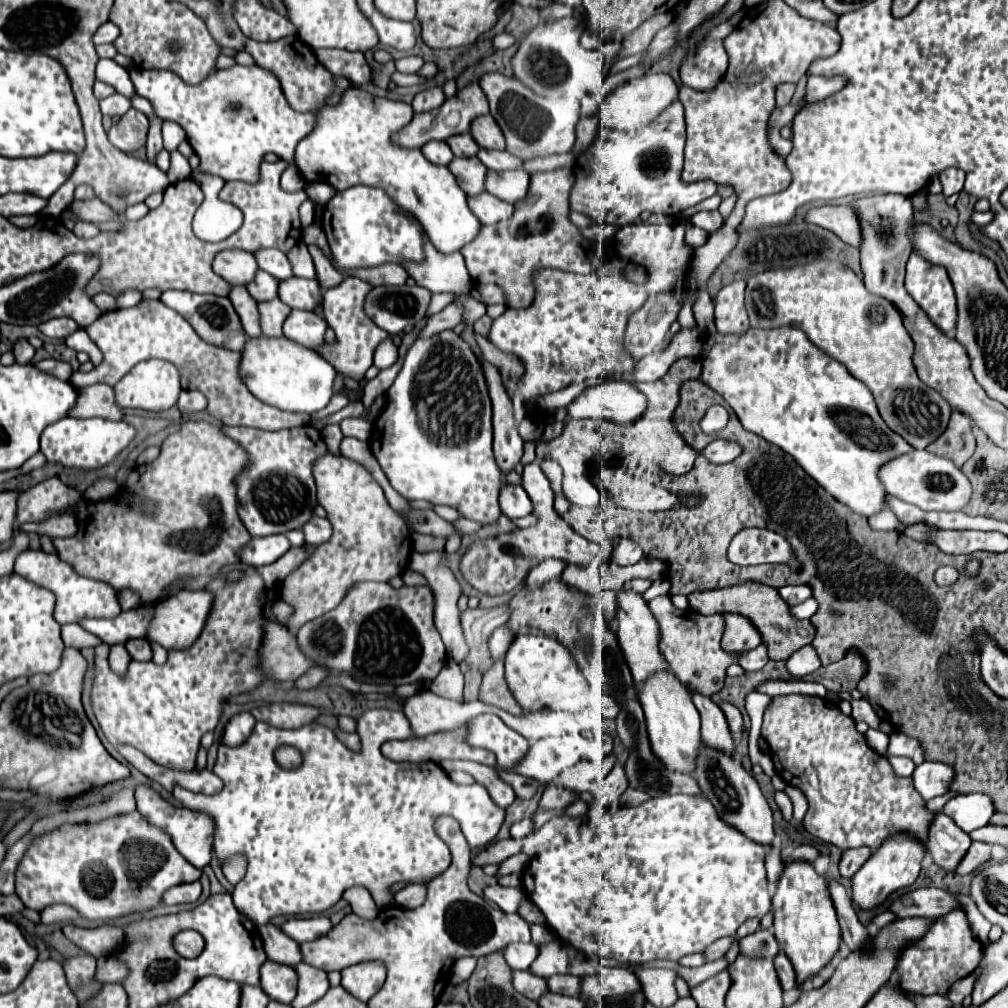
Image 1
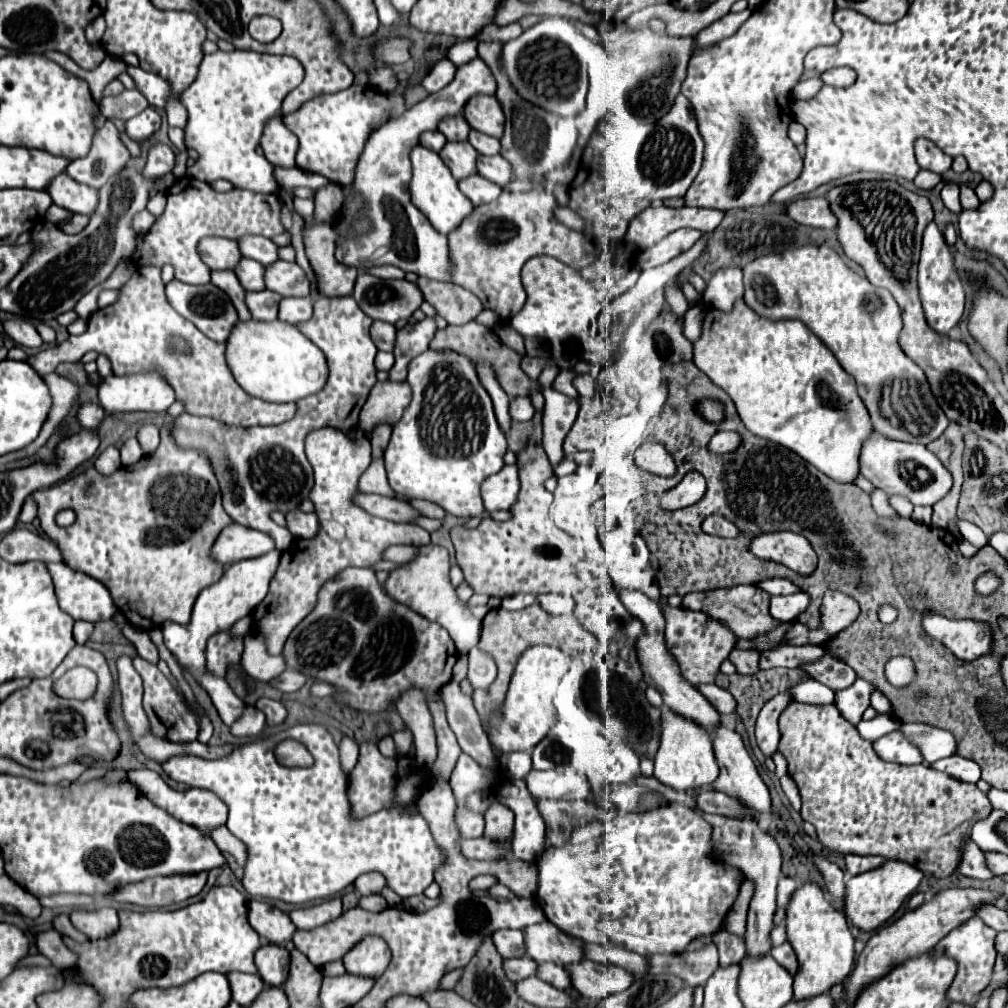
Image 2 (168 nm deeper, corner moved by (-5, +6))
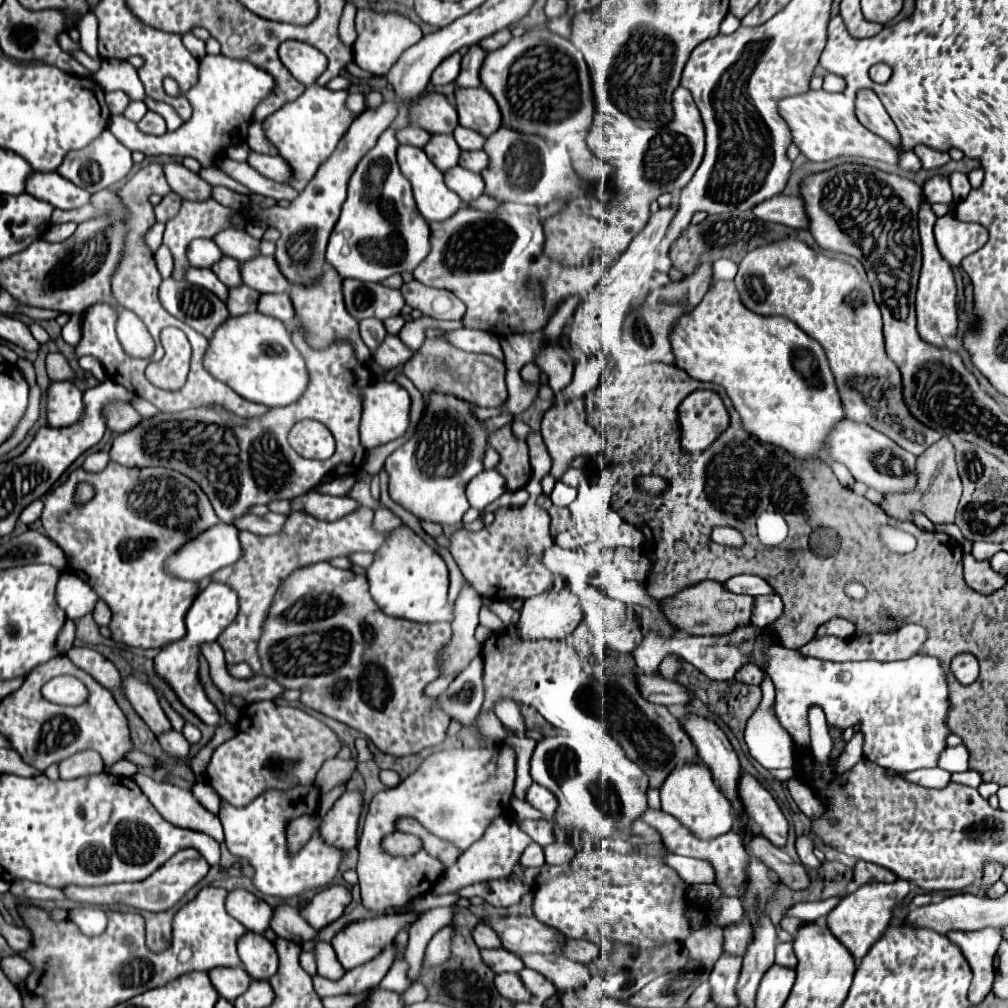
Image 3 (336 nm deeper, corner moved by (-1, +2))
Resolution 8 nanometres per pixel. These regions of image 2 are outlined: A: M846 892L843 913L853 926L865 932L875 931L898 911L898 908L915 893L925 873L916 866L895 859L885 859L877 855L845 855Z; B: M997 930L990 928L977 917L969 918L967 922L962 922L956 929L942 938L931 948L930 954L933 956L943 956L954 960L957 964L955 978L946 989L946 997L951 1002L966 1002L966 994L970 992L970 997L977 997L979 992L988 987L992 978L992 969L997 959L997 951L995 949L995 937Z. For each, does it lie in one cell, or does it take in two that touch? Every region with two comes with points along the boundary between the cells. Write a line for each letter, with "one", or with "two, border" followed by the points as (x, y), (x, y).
A: two, border (885, 860), (876, 867), (848, 876)
B: one

